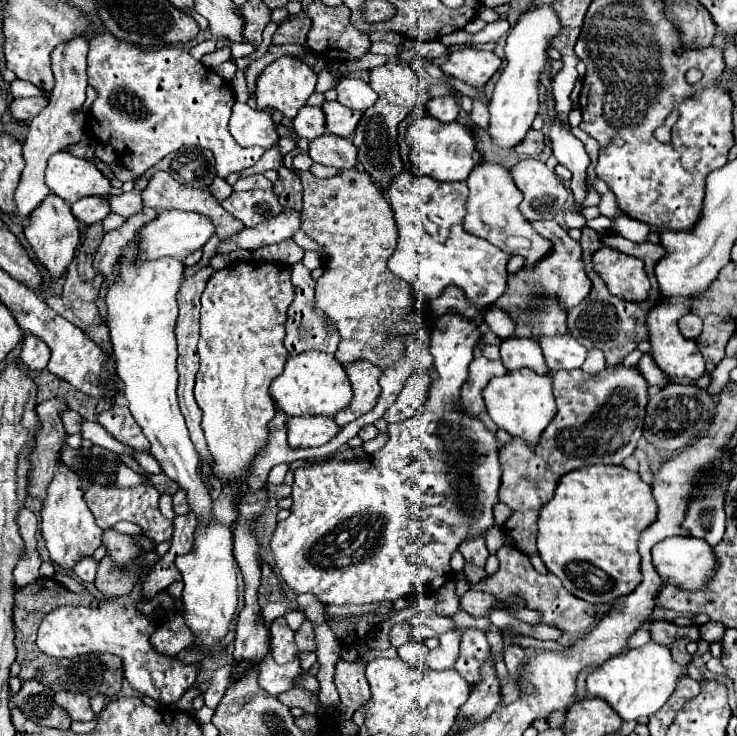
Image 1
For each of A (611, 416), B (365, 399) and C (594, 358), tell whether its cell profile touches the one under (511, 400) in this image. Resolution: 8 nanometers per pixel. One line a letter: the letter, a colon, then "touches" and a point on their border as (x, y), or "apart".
A: touches (547, 424)
B: apart
C: apart

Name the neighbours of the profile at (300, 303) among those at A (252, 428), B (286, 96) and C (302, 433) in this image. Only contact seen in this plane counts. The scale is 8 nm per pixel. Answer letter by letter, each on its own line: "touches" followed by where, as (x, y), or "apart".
A: touches (287, 312)
B: apart
C: touches (312, 349)

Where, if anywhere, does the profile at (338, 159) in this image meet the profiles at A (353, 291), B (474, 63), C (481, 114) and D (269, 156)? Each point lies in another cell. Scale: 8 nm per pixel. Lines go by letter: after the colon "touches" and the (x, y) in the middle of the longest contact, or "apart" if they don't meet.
A: touches (350, 168)
B: apart
C: apart
D: apart

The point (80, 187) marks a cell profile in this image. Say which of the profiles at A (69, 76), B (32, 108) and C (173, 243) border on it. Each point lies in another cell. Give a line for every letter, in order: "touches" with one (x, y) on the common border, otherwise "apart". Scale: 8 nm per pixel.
A: touches (44, 170)
B: apart
C: apart

